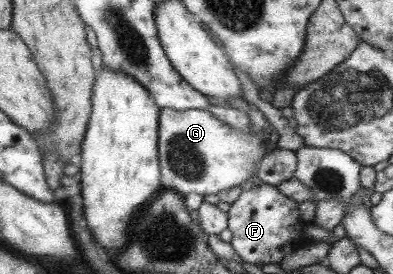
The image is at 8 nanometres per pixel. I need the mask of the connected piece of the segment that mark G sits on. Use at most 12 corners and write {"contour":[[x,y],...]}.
{"contour":[[164,108],[159,184],[244,187],[276,147],[207,110]]}

